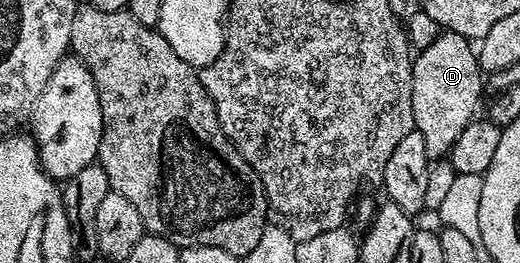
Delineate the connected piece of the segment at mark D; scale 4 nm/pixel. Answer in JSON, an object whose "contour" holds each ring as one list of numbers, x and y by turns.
{"contour":[[442,31,429,46,413,56,413,127,423,134,423,146,427,146,429,157,448,157,455,138,459,138,459,134,463,134,463,130,478,115,481,84,483,88,483,71,478,64,478,53,464,36]]}

